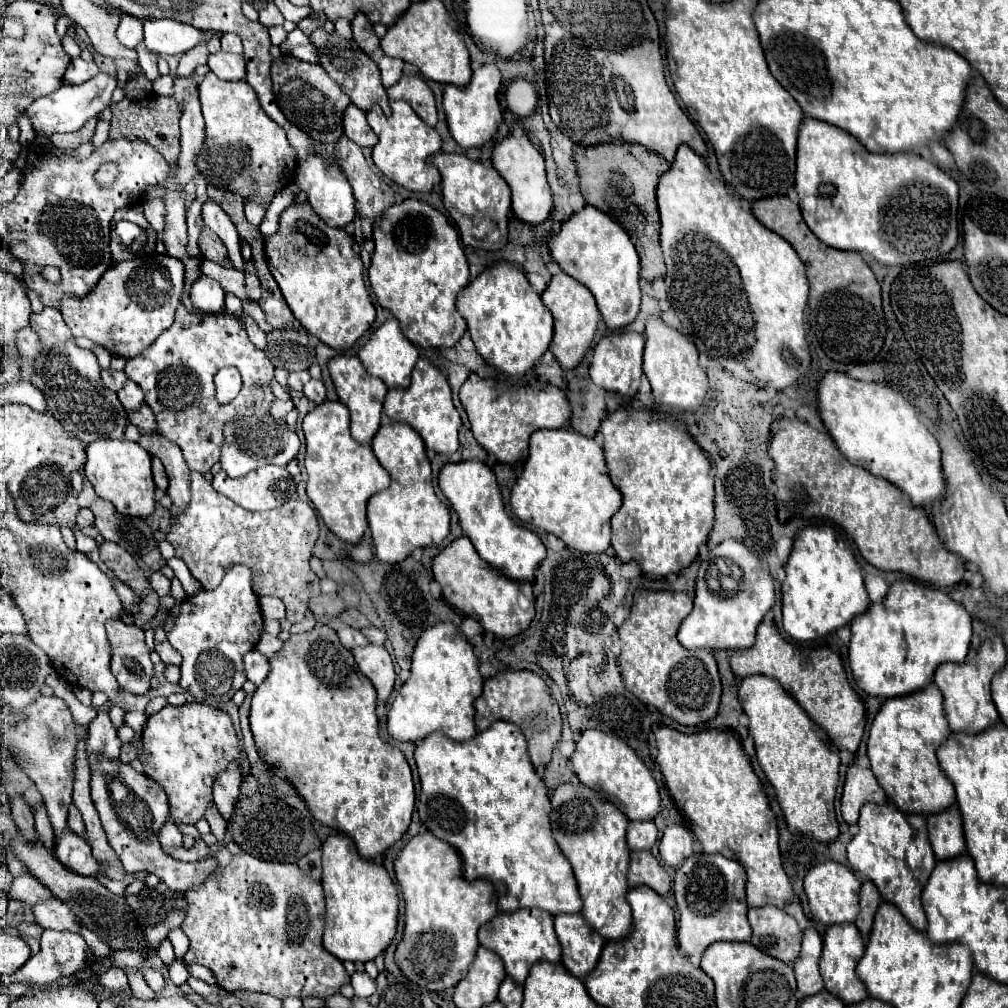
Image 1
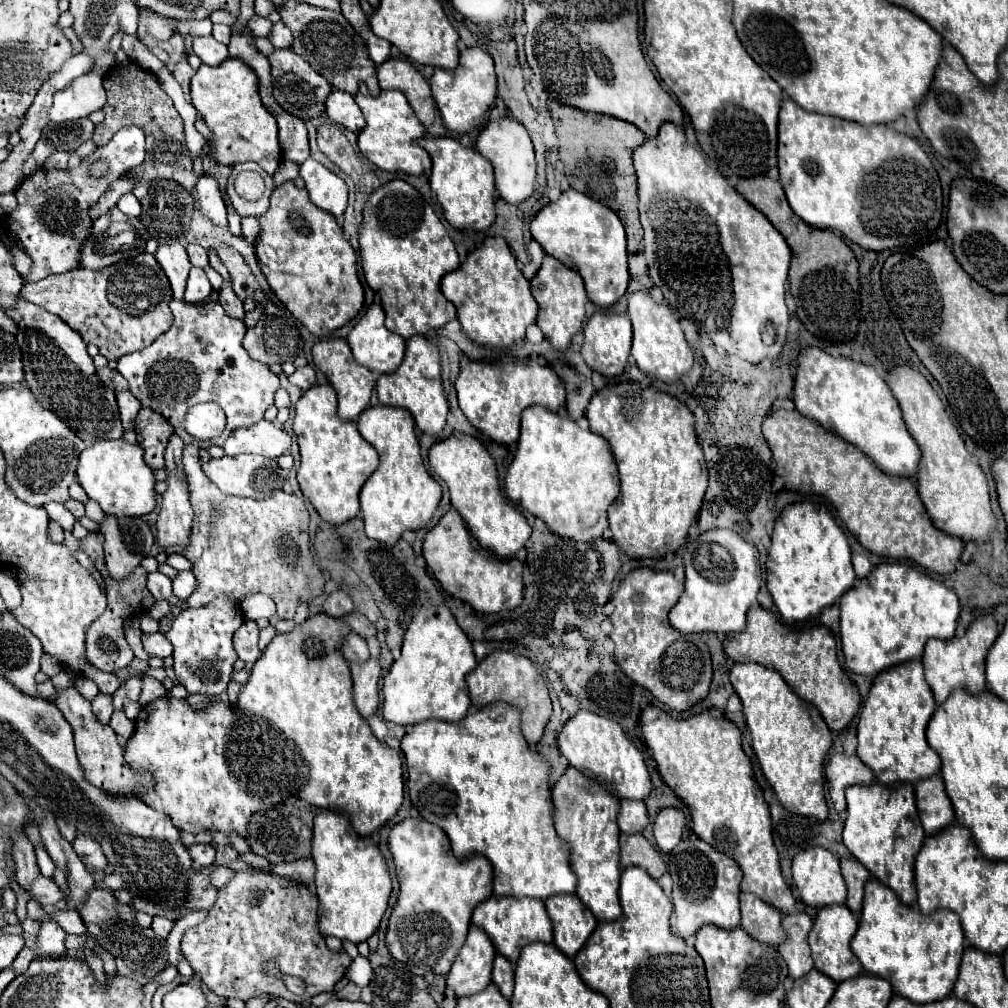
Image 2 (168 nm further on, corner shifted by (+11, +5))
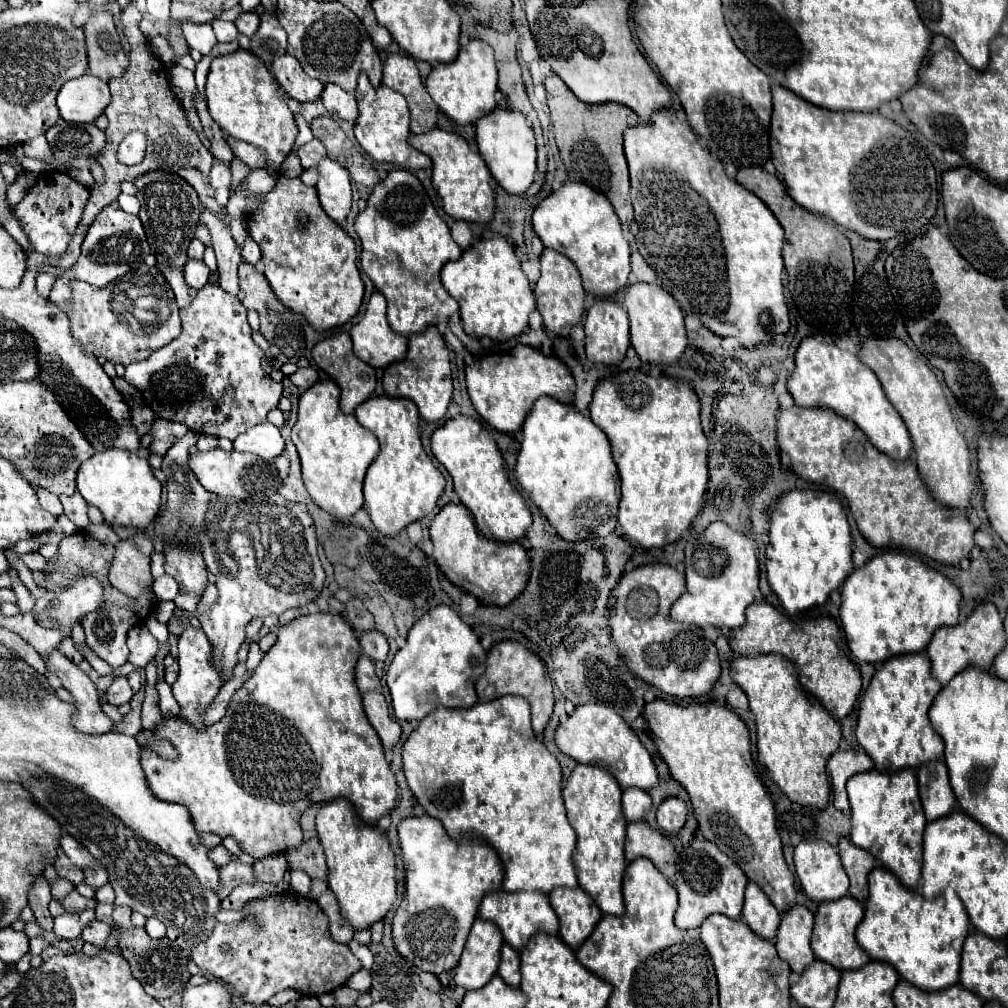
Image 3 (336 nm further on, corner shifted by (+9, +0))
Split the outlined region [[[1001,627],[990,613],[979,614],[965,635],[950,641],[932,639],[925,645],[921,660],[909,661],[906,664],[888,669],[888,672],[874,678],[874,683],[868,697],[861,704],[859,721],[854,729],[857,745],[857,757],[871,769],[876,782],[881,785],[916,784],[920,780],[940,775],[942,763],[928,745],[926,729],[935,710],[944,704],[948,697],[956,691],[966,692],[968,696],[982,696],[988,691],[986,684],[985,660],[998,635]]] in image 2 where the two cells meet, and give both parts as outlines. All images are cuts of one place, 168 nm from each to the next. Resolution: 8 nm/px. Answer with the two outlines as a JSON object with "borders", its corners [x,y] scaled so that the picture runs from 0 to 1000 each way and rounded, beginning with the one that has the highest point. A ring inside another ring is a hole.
{"borders":[[[[975,608],[962,618],[955,632],[942,636],[922,635],[913,656],[917,662],[918,674],[926,686],[927,695],[931,701],[948,686],[958,687],[960,690],[974,690],[980,686],[977,655],[992,627],[993,622],[984,609]]],[[[913,655],[881,664],[881,667],[867,673],[861,691],[854,698],[847,726],[852,737],[849,749],[864,763],[870,777],[907,779],[933,769],[935,757],[919,732],[920,719],[930,703]]]]}

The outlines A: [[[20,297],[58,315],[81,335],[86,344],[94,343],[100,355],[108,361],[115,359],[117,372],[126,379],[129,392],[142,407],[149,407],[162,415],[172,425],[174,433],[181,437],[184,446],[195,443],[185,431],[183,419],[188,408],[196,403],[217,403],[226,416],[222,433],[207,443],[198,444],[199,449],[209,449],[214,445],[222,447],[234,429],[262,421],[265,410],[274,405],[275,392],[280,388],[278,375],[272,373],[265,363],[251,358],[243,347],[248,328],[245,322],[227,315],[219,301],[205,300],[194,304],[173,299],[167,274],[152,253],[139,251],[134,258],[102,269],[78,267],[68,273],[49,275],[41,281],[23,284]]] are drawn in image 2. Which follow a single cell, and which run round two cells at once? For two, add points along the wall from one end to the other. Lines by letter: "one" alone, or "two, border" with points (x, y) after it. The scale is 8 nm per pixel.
A: two, border (173, 299), (168, 304), (172, 319), (169, 326), (147, 346), (127, 352), (117, 361)

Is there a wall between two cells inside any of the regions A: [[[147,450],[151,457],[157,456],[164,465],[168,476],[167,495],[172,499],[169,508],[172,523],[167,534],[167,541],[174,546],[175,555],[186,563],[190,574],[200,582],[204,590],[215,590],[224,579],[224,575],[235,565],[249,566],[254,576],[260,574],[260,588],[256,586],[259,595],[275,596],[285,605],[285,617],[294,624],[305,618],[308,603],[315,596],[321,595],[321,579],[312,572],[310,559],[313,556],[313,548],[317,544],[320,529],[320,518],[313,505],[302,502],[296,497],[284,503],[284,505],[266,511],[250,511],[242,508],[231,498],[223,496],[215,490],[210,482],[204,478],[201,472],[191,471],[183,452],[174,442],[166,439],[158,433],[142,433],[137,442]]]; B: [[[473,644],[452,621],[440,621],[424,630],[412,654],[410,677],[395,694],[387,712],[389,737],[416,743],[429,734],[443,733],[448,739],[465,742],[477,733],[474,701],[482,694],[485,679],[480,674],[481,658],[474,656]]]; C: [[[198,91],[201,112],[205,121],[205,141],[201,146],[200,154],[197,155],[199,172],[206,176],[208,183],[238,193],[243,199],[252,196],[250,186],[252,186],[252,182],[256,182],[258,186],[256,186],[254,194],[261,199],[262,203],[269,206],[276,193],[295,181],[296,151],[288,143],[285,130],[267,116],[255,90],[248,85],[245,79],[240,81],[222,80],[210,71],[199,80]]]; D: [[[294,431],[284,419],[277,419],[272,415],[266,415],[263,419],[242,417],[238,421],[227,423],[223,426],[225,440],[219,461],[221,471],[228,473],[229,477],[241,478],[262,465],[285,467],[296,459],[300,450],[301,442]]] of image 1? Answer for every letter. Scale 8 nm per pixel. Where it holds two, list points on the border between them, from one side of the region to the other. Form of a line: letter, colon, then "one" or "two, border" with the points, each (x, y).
A: two, border (190, 470), (188, 472), (190, 485), (188, 505), (182, 513), (172, 520)
B: one
C: one
D: one

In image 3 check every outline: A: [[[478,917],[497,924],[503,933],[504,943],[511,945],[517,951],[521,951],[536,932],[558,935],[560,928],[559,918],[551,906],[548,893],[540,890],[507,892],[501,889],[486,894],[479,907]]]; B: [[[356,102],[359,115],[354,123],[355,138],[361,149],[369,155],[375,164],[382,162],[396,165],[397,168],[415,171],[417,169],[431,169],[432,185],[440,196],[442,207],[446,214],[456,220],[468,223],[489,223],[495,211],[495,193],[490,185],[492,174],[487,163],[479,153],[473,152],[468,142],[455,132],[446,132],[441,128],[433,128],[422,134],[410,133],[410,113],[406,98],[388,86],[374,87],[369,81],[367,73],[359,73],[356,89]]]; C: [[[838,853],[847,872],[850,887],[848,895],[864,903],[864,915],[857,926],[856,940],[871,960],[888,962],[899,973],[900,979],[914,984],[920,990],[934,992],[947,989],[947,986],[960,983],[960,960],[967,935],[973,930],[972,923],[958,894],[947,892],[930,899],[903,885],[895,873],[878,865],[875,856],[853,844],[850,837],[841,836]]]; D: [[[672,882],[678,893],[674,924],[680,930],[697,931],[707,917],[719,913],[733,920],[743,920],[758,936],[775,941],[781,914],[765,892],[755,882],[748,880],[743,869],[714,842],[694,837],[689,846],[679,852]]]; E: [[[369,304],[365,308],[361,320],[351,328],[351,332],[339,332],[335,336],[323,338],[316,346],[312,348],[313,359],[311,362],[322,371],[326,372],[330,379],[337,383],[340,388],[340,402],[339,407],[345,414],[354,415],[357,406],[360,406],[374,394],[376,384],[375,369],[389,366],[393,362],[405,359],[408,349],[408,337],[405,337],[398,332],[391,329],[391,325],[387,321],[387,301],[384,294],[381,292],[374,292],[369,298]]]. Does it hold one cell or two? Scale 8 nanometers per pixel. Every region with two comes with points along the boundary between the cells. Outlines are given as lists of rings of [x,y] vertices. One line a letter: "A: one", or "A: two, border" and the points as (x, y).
A: one
B: two, border (410, 133), (407, 140), (431, 160), (431, 168)
C: two, border (877, 864), (867, 874), (868, 893), (865, 903)
D: two, border (749, 880), (743, 892), (740, 918)
E: two, border (350, 332), (354, 353), (375, 368)

